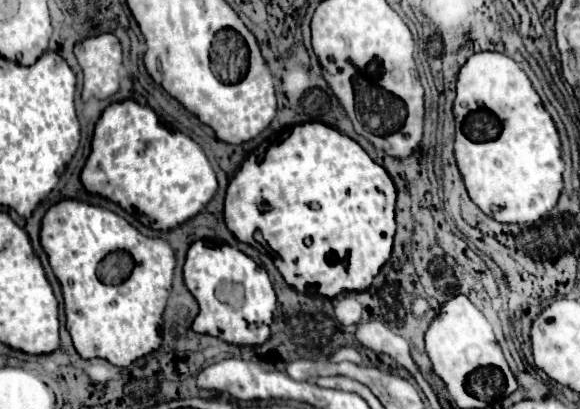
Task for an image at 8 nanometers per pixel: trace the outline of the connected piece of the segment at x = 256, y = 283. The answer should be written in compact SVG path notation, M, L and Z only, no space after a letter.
M210 239L194 241L188 249L184 281L188 291L200 303L200 313L192 323L196 333L214 335L234 345L260 345L268 339L276 309L276 293L268 271L240 249Z

